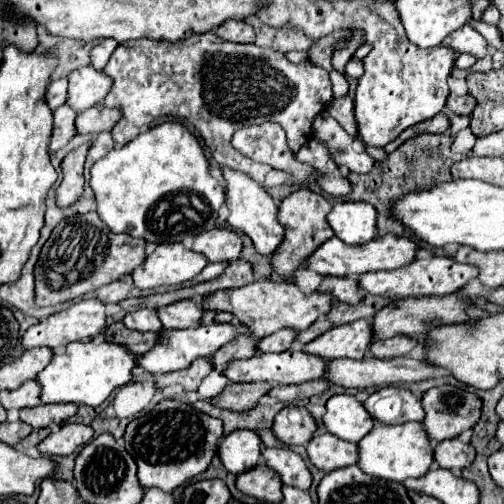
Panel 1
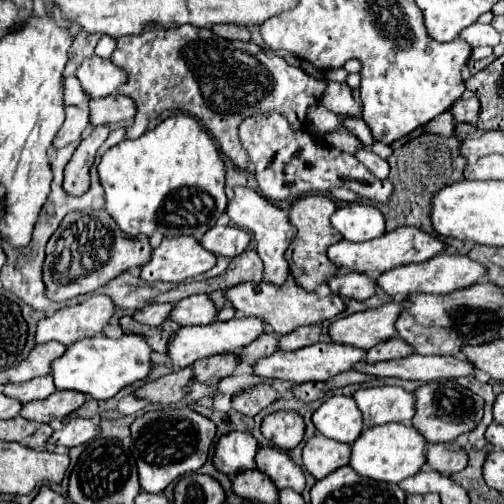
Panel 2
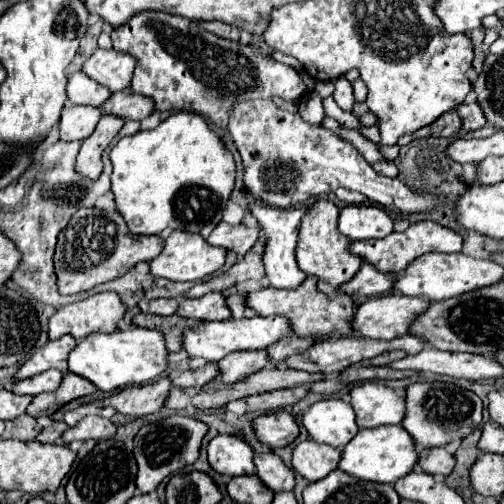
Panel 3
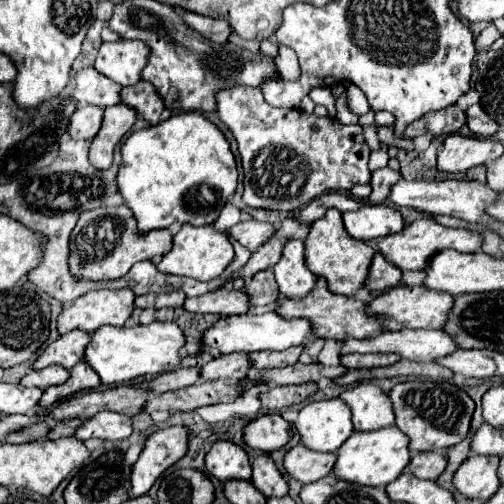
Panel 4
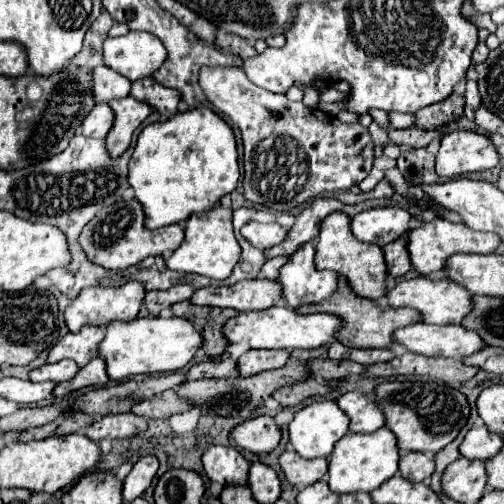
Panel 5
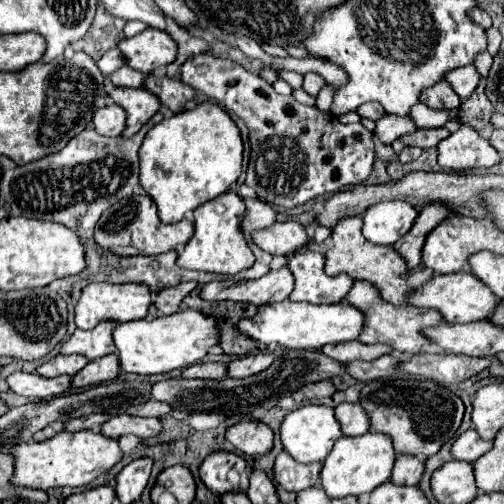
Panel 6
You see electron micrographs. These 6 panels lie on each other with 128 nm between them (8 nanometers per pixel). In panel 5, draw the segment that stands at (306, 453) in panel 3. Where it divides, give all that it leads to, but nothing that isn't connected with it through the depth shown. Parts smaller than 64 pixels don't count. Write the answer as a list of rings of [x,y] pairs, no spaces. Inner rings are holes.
[[[286,450],[280,456],[280,466],[286,474],[286,480],[290,484],[294,484],[298,490],[322,480],[322,476],[328,472],[328,460],[326,458],[306,460],[294,450]]]

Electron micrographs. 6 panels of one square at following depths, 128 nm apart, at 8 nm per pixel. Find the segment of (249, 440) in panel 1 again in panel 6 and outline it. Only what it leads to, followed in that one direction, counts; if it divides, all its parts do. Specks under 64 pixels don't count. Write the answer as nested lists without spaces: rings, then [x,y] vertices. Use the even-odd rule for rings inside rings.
[[[212,452],[200,464],[200,478],[214,494],[246,492],[248,472],[246,460],[232,452]]]

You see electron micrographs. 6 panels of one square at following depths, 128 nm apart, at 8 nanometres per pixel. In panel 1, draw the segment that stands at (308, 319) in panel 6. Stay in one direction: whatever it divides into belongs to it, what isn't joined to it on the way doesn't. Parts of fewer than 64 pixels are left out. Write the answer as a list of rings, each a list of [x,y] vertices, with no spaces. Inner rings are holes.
[[[200,324],[196,328],[186,328],[186,330],[164,330],[164,332],[160,332],[160,340],[156,342],[156,348],[148,350],[144,356],[136,356],[136,364],[142,366],[150,374],[164,374],[164,372],[184,370],[196,358],[212,356],[220,346],[228,344],[238,334],[240,334],[240,330],[234,328],[232,324],[210,324],[210,326]]]

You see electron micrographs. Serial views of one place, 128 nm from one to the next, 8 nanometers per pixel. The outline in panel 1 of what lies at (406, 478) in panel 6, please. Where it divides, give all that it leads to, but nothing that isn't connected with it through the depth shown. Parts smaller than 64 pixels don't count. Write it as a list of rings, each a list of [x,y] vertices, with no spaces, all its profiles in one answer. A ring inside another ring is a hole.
[[[458,438],[442,440],[434,448],[434,460],[440,464],[440,468],[460,472],[462,468],[470,466],[476,458],[476,450],[470,444],[460,442]]]

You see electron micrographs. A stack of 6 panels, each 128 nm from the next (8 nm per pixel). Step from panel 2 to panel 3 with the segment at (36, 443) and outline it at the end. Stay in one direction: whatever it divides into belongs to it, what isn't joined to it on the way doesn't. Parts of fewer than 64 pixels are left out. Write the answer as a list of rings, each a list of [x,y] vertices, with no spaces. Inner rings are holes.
[[[52,422],[52,426],[44,428],[36,436],[36,440],[38,442],[44,442],[44,444],[60,444],[60,436],[62,436],[64,430],[68,430],[68,424],[66,422]]]

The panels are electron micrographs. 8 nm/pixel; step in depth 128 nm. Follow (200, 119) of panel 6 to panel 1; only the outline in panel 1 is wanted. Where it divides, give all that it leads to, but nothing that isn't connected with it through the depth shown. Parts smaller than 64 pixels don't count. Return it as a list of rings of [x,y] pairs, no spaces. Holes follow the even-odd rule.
[[[178,122],[158,124],[138,134],[120,150],[112,148],[102,160],[92,166],[90,188],[96,196],[98,216],[112,232],[126,232],[134,238],[144,238],[146,242],[154,244],[180,242],[186,248],[190,248],[194,236],[216,226],[218,210],[224,204],[224,188],[208,174],[208,160],[204,156],[204,148],[194,138],[194,134]]]

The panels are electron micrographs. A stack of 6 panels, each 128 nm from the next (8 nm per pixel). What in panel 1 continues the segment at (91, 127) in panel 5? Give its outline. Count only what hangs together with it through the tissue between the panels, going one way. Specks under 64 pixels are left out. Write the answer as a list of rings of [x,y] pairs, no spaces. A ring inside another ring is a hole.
[[[64,104],[56,108],[52,114],[54,114],[54,128],[52,128],[52,140],[50,140],[48,150],[56,152],[62,146],[66,146],[68,140],[76,134],[76,126],[74,126],[76,112]]]

